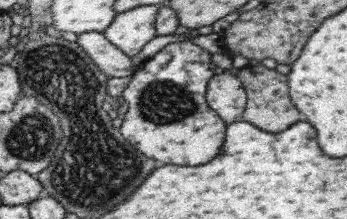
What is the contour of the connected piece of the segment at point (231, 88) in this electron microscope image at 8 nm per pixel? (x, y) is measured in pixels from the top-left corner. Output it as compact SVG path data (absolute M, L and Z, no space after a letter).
M223 71L213 75L206 86L206 103L225 123L233 123L246 105L246 93L239 79Z

